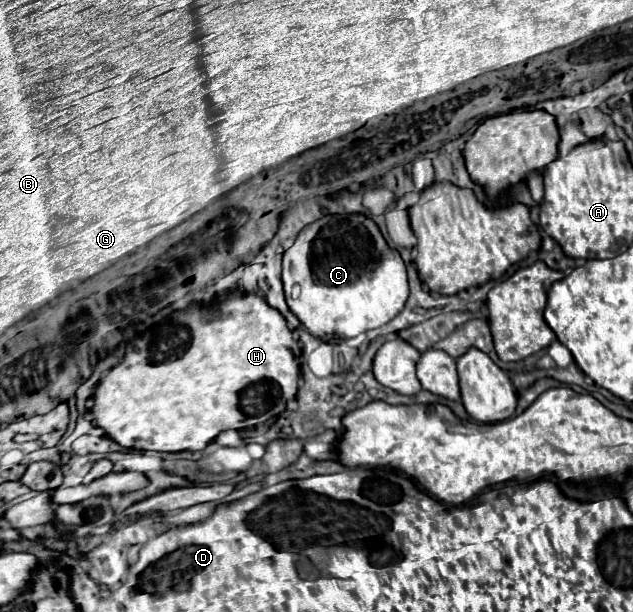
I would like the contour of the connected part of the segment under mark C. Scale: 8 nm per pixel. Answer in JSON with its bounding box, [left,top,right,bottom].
[283,213,409,339]

